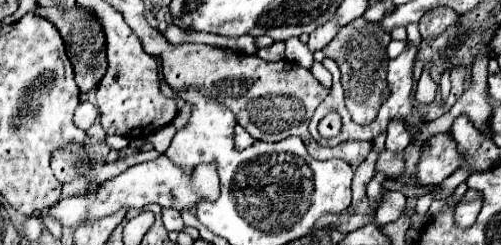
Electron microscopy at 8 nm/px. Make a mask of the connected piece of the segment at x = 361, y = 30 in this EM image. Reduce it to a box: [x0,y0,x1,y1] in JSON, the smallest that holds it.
[323,17,391,125]

